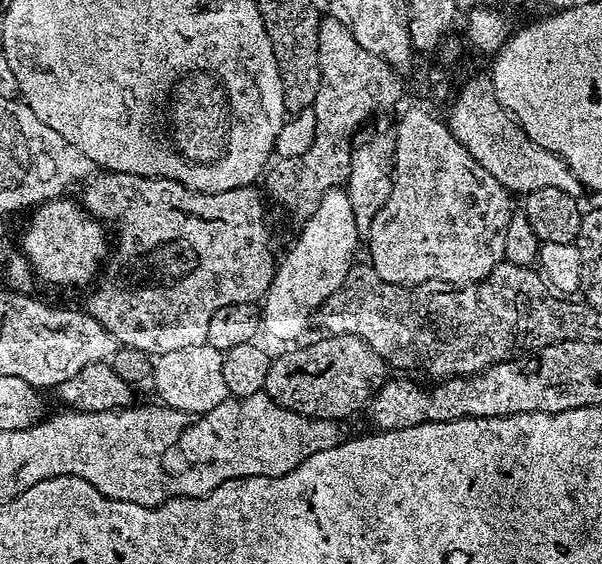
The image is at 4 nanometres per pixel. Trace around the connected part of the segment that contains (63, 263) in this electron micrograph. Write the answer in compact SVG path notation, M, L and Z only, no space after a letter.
M65 199L46 200L32 209L33 217L25 228L21 244L25 247L25 259L40 279L42 276L57 288L81 288L94 283L111 251L111 244L105 241L107 228L102 221L85 211L76 199Z

